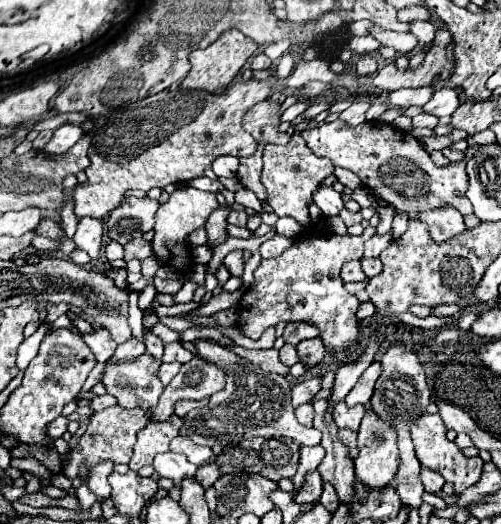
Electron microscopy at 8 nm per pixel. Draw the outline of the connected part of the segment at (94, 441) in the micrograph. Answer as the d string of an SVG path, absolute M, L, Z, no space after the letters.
M118 405L114 407L108 407L104 411L98 411L96 415L92 415L88 427L86 427L86 433L80 437L80 451L70 451L70 463L62 469L62 473L70 479L76 479L78 477L78 471L80 471L80 465L82 461L86 459L86 465L88 469L94 467L96 463L100 461L114 461L114 463L130 463L132 459L132 447L136 443L136 433L148 423L148 415L144 415L142 409L122 409Z

